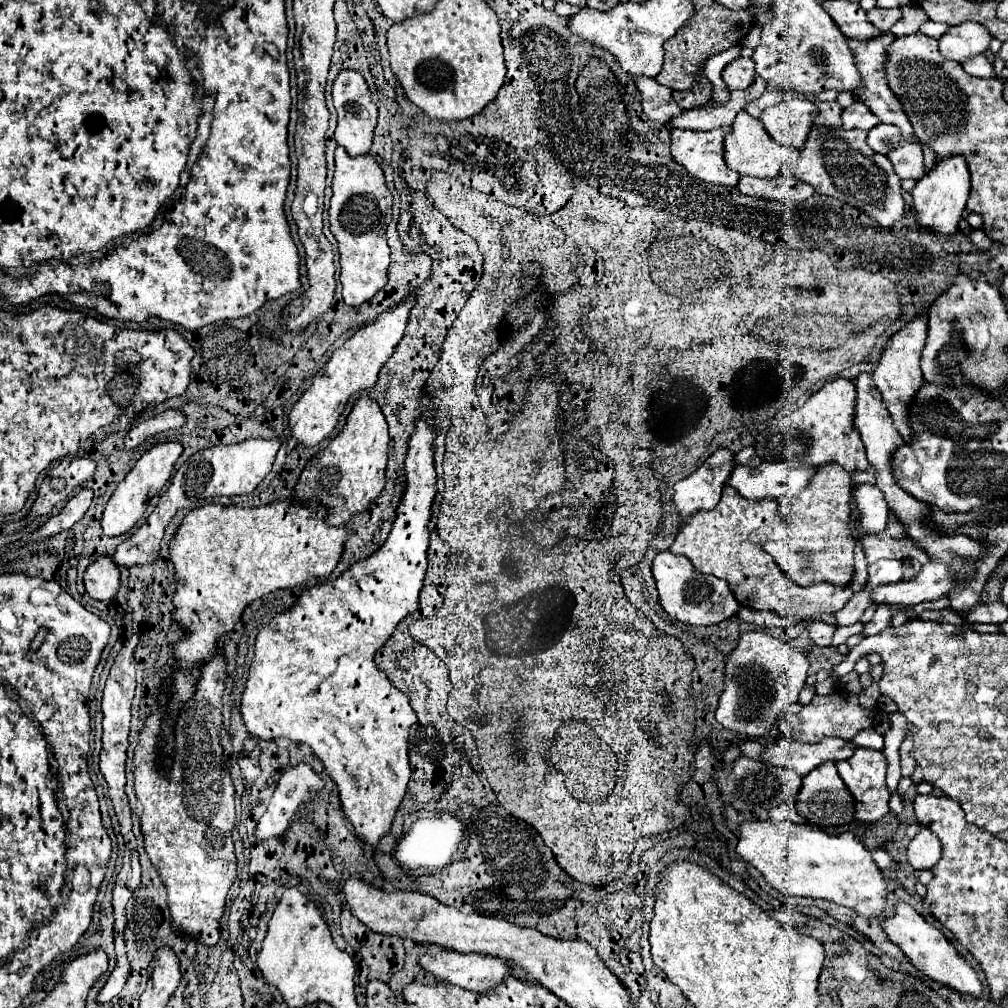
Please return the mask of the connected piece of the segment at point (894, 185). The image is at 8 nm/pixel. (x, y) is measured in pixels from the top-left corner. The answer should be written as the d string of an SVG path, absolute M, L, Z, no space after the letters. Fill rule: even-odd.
M836 102L818 104L818 118L810 132L808 142L800 150L800 158L790 162L784 172L794 174L798 180L814 186L818 194L836 198L858 208L868 218L876 220L882 228L892 226L904 216L904 198L900 178L892 162L884 154L876 154L866 144L866 132L844 130L840 126L842 108Z

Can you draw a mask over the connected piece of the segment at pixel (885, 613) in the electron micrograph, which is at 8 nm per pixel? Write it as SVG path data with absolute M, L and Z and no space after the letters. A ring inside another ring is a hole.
M878 604L874 618L864 626L862 634L864 634L864 636L878 634L878 632L882 632L884 628L890 626L890 620L892 620L892 608L888 608L886 604Z

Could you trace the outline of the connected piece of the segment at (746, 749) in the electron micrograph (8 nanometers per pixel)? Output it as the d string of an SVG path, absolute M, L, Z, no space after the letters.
M746 740L746 742L738 742L738 748L742 750L744 756L748 758L760 758L760 752L764 750L764 744L760 744L758 740Z

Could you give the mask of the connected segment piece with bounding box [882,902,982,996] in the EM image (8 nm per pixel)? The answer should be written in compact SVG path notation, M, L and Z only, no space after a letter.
M900 902L894 910L892 918L886 918L882 922L888 938L898 944L904 954L910 958L910 962L924 972L924 976L954 988L958 992L970 994L970 996L980 996L982 994L982 986L978 980L978 974L974 972L974 968L960 956L960 952L956 952L956 948L952 946L952 942L948 938L944 938L944 934L940 930L936 930L932 924L928 924L912 906Z

